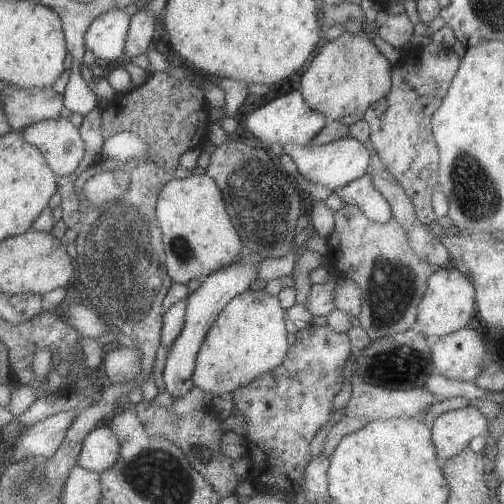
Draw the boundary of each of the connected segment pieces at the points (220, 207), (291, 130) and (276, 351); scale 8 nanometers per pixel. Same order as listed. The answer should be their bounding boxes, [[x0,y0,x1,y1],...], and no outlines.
[[157,171,242,285],[246,90,327,146],[193,289,290,396]]

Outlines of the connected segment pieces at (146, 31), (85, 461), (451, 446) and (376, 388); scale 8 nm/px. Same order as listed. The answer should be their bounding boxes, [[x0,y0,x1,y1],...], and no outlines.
[[124,7,156,62],[77,427,121,473],[430,405,489,459],[343,374,442,421]]

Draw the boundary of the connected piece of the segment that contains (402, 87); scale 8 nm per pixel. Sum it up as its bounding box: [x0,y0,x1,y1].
[364,48,461,226]

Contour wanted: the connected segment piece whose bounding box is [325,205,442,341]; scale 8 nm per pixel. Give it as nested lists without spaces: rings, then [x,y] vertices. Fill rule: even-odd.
[[[345,205],[333,212],[335,227],[327,239],[328,252],[326,258],[330,265],[346,280],[354,281],[363,292],[360,326],[366,330],[368,336],[375,341],[396,333],[407,331],[415,327],[418,307],[427,291],[427,282],[439,266],[423,261],[411,247],[407,230],[394,218],[381,223],[370,220],[359,206]]]

